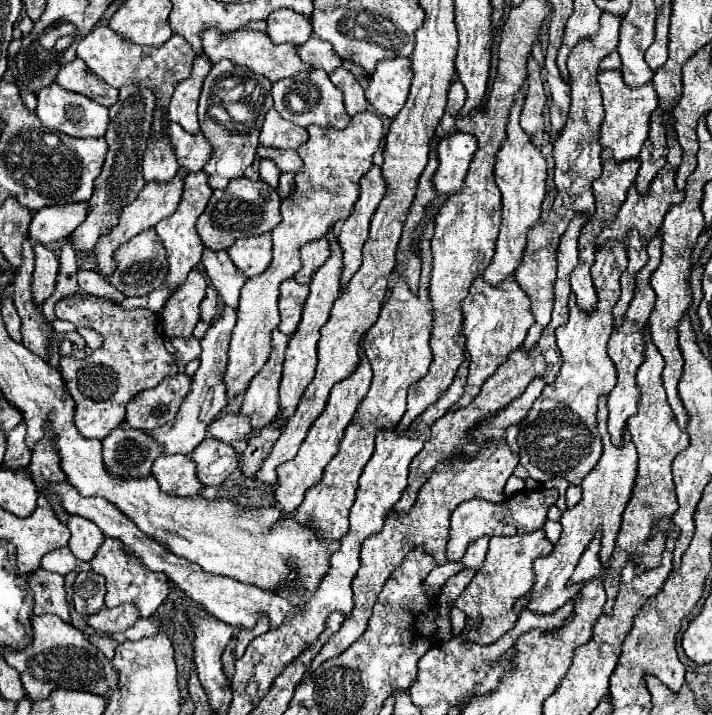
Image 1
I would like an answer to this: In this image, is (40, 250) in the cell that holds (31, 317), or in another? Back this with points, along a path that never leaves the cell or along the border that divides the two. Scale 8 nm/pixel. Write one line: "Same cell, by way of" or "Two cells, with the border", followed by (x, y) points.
Two cells, with the border (34, 242), (33, 250), (35, 255), (35, 267), (33, 270), (32, 283), (33, 300), (34, 303), (36, 303), (36, 305), (41, 305)

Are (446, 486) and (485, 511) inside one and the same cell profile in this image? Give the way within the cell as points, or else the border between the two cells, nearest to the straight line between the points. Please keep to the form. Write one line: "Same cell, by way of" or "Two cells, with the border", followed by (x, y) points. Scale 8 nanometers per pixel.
Two cells, with the border (446, 551), (449, 539), (450, 517), (460, 503), (471, 501), (472, 499), (483, 499), (490, 501), (490, 503), (503, 503), (507, 498)

